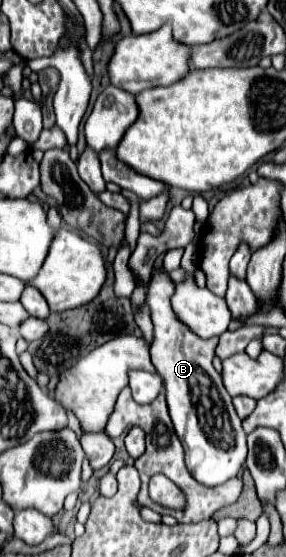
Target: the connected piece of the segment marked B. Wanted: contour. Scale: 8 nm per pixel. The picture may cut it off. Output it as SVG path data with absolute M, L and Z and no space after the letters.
M154 271L146 293L146 303L150 305L154 323L150 355L158 375L164 381L170 419L178 439L182 441L186 467L196 481L206 487L216 487L242 473L246 463L246 433L234 411L232 397L224 391L220 373L212 365L218 339L200 339L186 325L182 325L170 307L172 293L174 283L168 273Z

